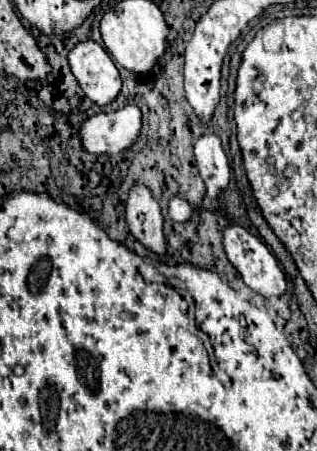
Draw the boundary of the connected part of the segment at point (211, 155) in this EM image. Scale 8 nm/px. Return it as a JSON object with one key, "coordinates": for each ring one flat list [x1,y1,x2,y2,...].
{"coordinates":[[204,134,194,144,194,156,196,166,200,170,200,176,206,182,206,196,204,196,204,208,218,210,218,192,226,188,230,180,230,166,228,158,222,150,220,138,216,134]]}

